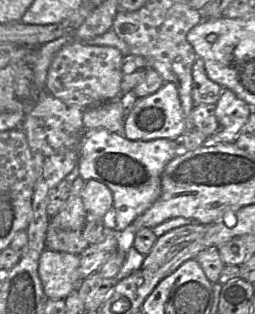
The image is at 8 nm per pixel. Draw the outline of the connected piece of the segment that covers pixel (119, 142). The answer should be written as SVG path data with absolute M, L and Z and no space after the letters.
M86 130L77 164L82 179L98 180L111 190L115 210L113 229L124 232L159 198L162 172L167 163L179 154L180 144L176 140L132 141L121 133Z

